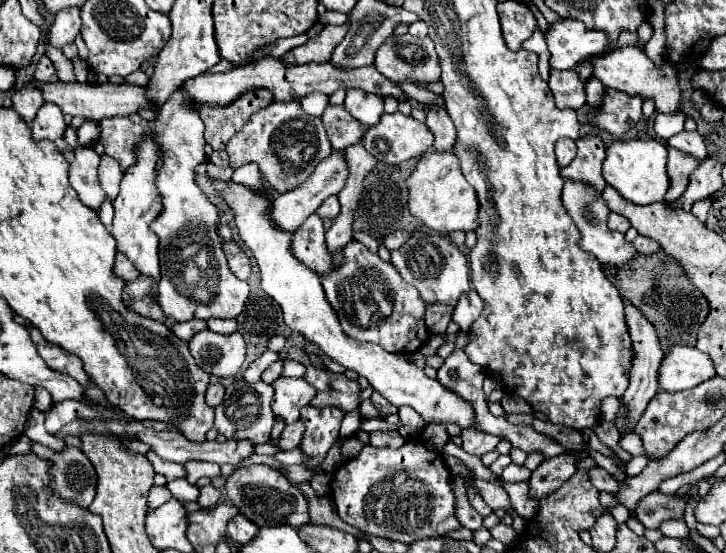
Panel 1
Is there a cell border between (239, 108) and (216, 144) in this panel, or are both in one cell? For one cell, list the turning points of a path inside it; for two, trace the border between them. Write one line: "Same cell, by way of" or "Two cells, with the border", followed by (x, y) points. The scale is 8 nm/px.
Same cell, by way of (216, 142)

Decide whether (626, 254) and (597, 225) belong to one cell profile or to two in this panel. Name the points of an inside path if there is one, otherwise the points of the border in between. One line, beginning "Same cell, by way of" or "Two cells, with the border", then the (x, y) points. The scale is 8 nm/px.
Same cell, by way of (616, 255)

